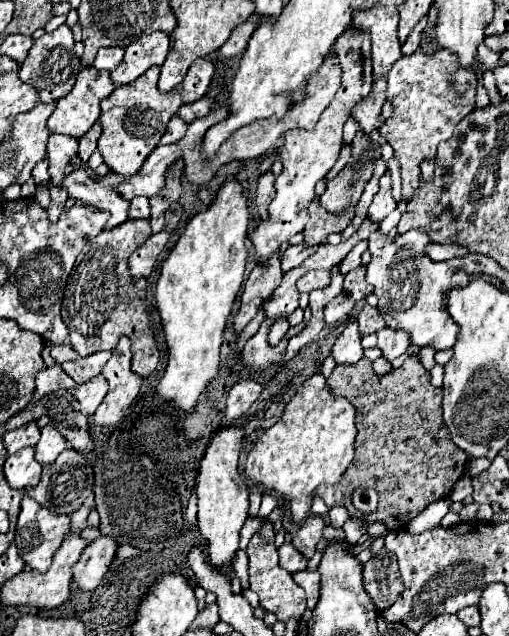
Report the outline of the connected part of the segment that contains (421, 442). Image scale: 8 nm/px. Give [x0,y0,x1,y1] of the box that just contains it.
[316,355,468,531]

